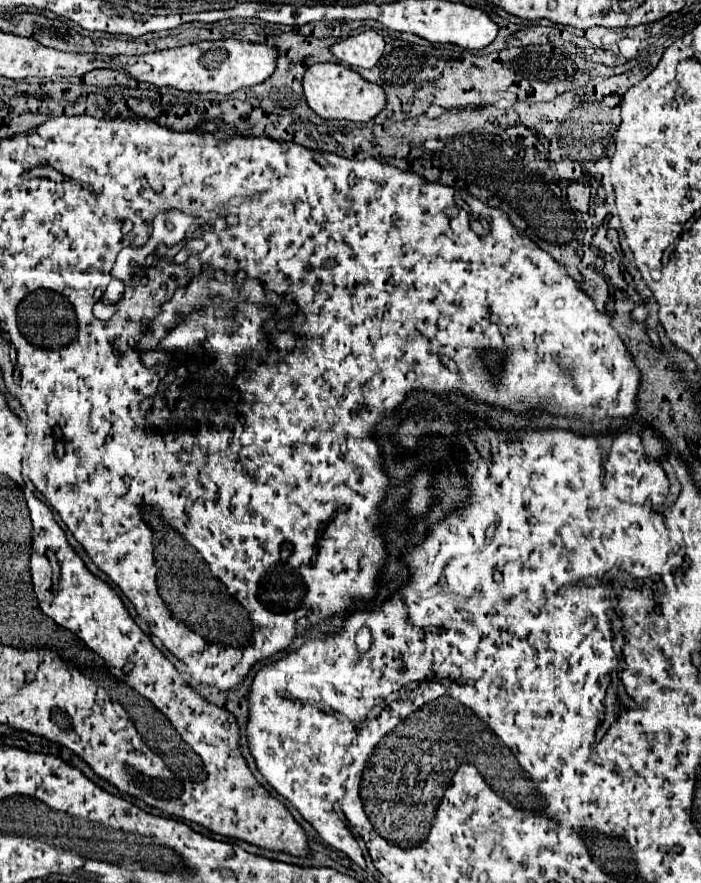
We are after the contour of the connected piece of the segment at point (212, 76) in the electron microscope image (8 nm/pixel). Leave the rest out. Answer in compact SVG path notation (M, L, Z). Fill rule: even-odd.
M229 38L229 40L215 40L215 42L197 42L197 44L189 44L189 46L153 52L147 56L129 56L129 58L119 60L119 64L121 66L123 64L133 66L137 62L151 64L151 70L147 74L143 74L143 80L149 84L155 84L155 86L173 86L173 88L185 90L185 92L231 94L239 88L255 86L255 84L261 84L265 78L269 78L269 74L273 74L273 70L275 70L275 60L277 60L277 52L265 44L251 44L251 42L241 42L241 40ZM209 48L227 50L227 58L213 70L207 70L199 64L199 56L205 54Z

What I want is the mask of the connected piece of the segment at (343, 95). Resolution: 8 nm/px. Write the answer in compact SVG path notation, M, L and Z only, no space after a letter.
M315 64L303 76L303 94L307 106L325 120L351 120L351 122L369 122L385 108L385 92L377 84L367 82L355 70L343 64Z

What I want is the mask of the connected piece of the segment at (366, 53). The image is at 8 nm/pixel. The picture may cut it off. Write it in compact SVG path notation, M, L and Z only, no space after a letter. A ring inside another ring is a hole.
M369 30L369 32L361 32L359 36L333 44L331 50L347 66L373 68L383 54L383 44L385 44L383 36Z

